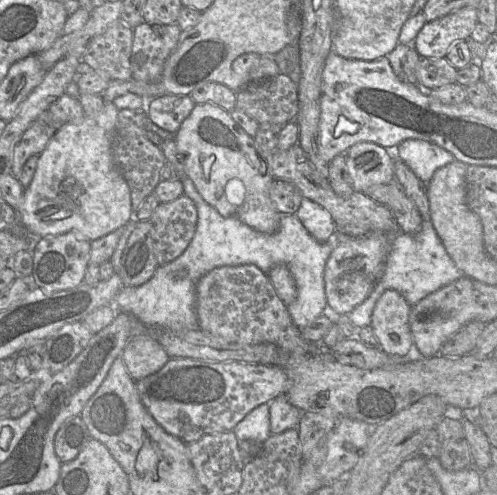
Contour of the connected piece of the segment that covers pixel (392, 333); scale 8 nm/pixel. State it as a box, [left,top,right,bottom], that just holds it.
[371,289,413,356]

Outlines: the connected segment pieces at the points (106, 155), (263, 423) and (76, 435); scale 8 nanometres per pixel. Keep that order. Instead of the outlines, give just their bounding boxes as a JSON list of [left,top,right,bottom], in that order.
[[17,102,132,241],[232,404,271,446],[55,417,91,463]]

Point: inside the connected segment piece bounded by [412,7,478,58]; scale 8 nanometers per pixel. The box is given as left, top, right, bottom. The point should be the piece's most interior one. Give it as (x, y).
(434, 40)

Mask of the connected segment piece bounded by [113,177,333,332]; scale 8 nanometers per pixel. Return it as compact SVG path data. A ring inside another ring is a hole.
M180 177L184 195L196 205L198 221L193 239L186 250L175 260L157 268L152 278L140 286L125 286L116 295L113 304L145 325L173 332L197 330L195 311L196 284L209 271L221 266L252 264L267 274L278 264L287 266L297 288L296 299L287 306L298 327L305 327L324 314L327 305L324 284L326 262L333 249L332 242L317 241L295 214L281 214L277 231L261 233L235 217L223 217L210 206L197 191L190 178Z

